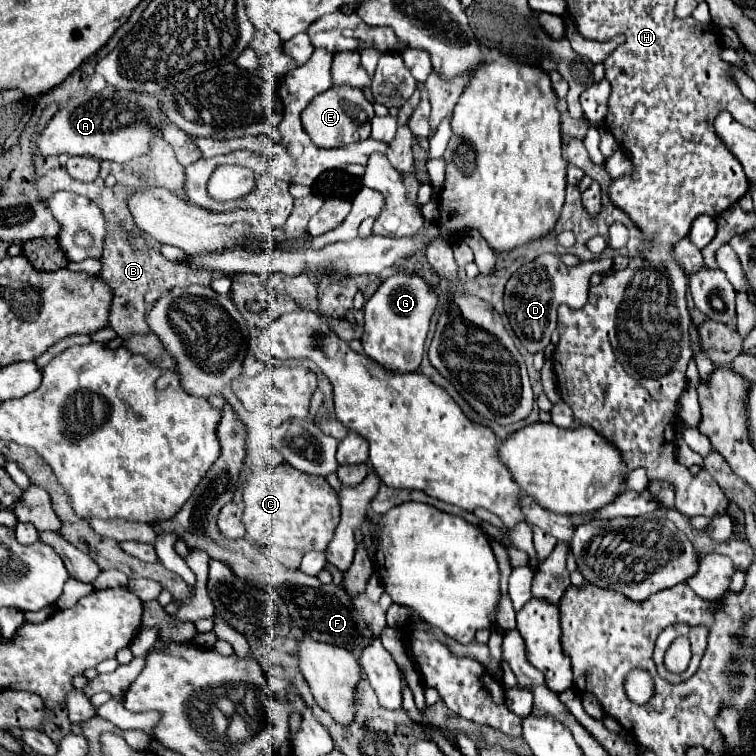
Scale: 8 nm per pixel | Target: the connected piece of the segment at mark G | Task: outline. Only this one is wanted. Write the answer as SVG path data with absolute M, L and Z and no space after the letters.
M396 272L394 276L386 278L364 306L366 324L360 338L364 354L388 372L416 372L420 368L424 342L436 304L436 294L420 276L410 272Z

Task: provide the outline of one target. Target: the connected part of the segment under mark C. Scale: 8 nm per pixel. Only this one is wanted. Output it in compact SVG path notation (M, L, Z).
M288 464L272 470L252 470L244 486L244 506L242 524L248 536L260 544L296 548L302 554L310 550L324 552L340 522L340 502L326 478L294 470Z

